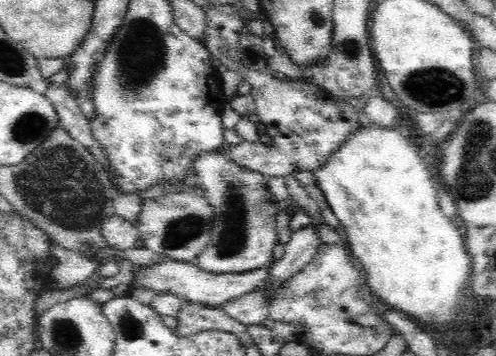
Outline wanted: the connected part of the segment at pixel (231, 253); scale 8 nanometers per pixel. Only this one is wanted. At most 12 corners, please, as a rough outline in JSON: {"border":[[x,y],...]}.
{"border":[[225,151],[193,160],[215,210],[196,266],[269,266],[281,211],[270,177]]}

